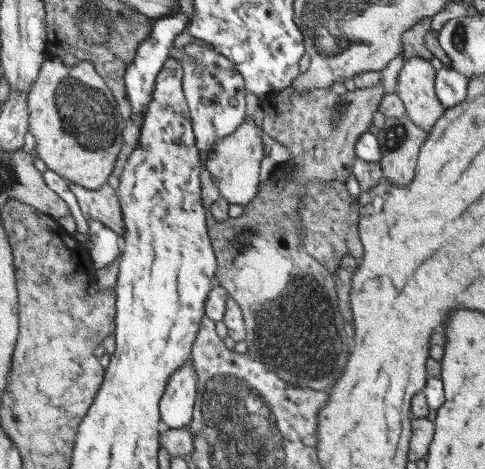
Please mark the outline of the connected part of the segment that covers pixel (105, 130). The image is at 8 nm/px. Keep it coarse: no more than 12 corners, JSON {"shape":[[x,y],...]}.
{"shape":[[49,56],[31,86],[36,156],[103,187],[126,113],[93,62]]}

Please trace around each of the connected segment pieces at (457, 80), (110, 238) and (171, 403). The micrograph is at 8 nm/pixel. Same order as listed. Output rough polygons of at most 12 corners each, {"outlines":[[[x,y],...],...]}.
{"outlines":[[[436,70],[434,91],[443,110],[461,102],[467,77]],[[91,219],[86,249],[97,270],[122,255],[122,239]],[[191,356],[167,383],[160,406],[169,428],[190,426],[198,395]]]}

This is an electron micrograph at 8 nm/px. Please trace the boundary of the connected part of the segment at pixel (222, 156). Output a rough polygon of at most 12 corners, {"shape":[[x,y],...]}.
{"shape":[[250,118],[217,140],[205,169],[242,207],[259,192],[265,148]]}

